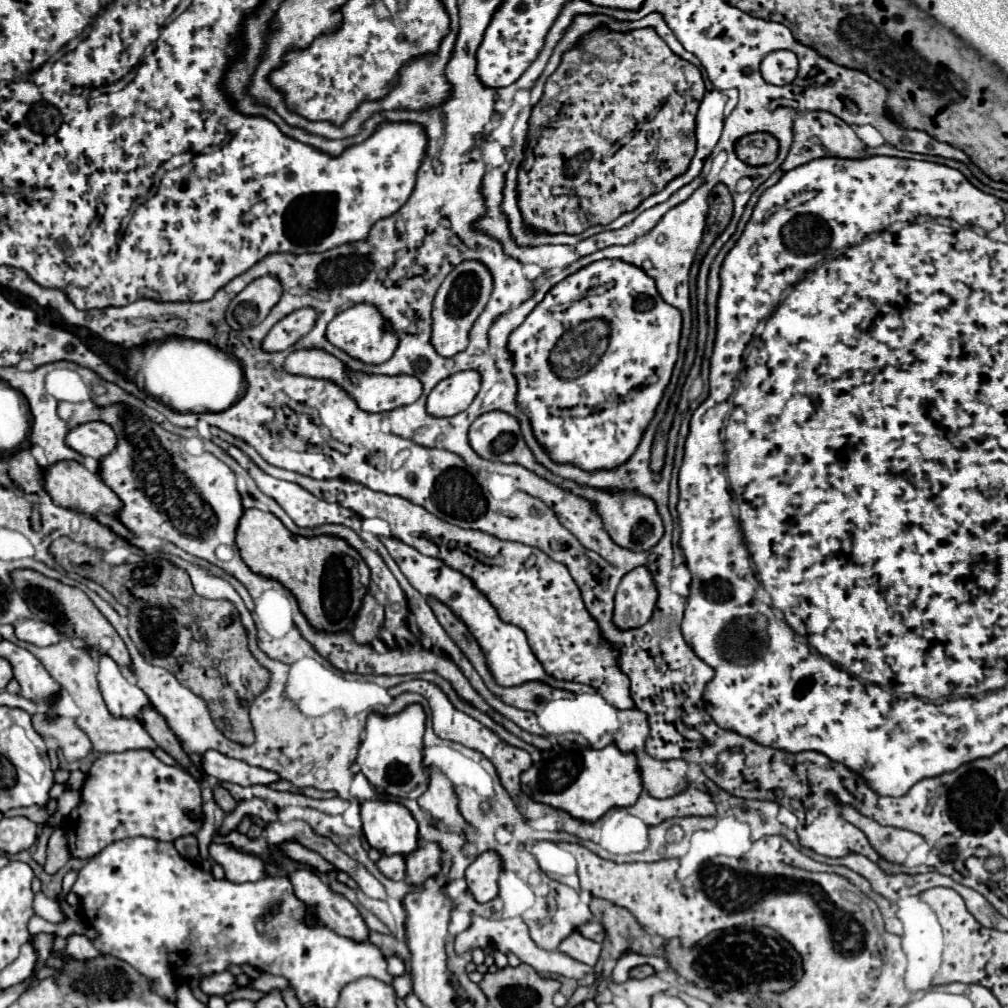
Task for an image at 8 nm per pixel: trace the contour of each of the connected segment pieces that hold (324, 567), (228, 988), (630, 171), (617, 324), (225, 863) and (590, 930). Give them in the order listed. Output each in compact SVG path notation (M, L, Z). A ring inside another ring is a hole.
M257 508L243 510L235 534L245 564L257 574L283 582L317 630L343 630L351 626L371 578L361 554L347 540L335 536L295 536L277 516Z
M231 972L213 974L213 978L205 978L205 982L201 982L201 990L205 994L227 994L237 988L239 984L235 982L235 976Z
M599 28L585 36L581 44L575 50L565 52L561 66L549 76L549 82L545 84L545 94L541 102L533 108L531 120L529 120L529 142L527 142L527 158L521 164L519 170L519 206L525 224L535 226L539 230L545 230L549 234L581 234L589 226L595 224L609 224L617 216L635 210L645 198L651 194L663 190L675 176L683 174L695 154L695 114L701 104L701 98L705 94L705 84L701 78L701 72L697 66L691 62L679 58L677 54L671 52L671 48L657 36L653 34L653 28L643 28L643 30L633 30L627 34L617 34L609 32L607 28Z
M621 260L593 262L585 268L581 268L577 274L571 274L565 280L567 282L553 286L549 290L549 294L525 318L525 322L517 330L513 330L513 334L509 336L509 350L513 350L513 360L515 360L513 372L515 372L515 378L517 378L517 384L519 384L517 402L521 402L521 406L525 406L525 410L529 410L529 416L531 416L531 422L533 422L533 432L537 434L537 438L541 438L541 444L545 446L545 450L549 450L549 454L553 454L555 462L577 462L577 466L581 466L581 470L603 470L603 468L611 470L613 466L621 466L621 462L625 462L625 458L629 458L633 454L633 450L637 448L637 442L641 442L641 434L645 432L645 426L651 422L651 418L655 414L655 408L657 408L657 404L663 396L665 386L669 384L671 370L677 362L679 334L681 334L681 312L677 308L673 308L671 304L667 304L659 296L653 278L649 278L641 268L631 266L627 262L621 262ZM633 388L637 388L637 398L619 402Z
M217 844L217 852L211 852L211 858L223 866L225 876L231 882L253 882L267 878L267 868L259 858L253 858L251 854L241 854L231 846Z
M591 920L591 922L583 924L583 926L579 928L579 932L581 932L585 938L591 938L591 940L595 940L595 942L603 942L603 938L605 938L605 930L603 930L601 922L597 922L597 920Z

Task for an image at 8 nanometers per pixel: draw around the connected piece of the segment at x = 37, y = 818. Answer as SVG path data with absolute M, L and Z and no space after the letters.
M29 806L29 808L17 808L13 812L7 812L5 816L13 816L13 814L25 814L29 820L37 822L37 824L45 824L45 806Z

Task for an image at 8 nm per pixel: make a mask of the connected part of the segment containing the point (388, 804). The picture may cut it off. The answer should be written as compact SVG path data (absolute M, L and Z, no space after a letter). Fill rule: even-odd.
M367 800L361 804L365 838L373 848L389 854L411 854L417 848L417 822L411 812L391 800Z

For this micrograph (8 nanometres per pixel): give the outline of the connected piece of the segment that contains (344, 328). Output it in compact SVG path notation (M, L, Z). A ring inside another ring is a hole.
M355 304L343 312L339 312L327 326L327 338L329 342L333 342L337 348L345 350L349 356L359 358L367 364L381 364L387 362L393 352L399 346L399 336L393 330L391 322L385 320L385 316L381 314L381 310L373 304Z

